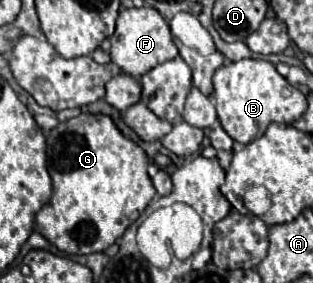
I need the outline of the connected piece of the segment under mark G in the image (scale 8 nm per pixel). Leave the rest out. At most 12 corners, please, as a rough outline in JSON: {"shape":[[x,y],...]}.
{"shape":[[104,114],[46,138],[38,232],[66,254],[112,246],[156,190]]}

